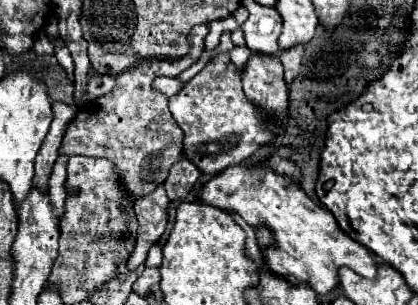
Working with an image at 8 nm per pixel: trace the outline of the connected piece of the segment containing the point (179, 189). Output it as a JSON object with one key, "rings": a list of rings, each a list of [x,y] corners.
{"rings":[[[180,157],[168,173],[168,179],[164,181],[166,187],[166,195],[170,199],[182,199],[188,195],[188,191],[192,189],[192,185],[198,181],[200,171],[198,167],[188,159],[188,157]]]}

